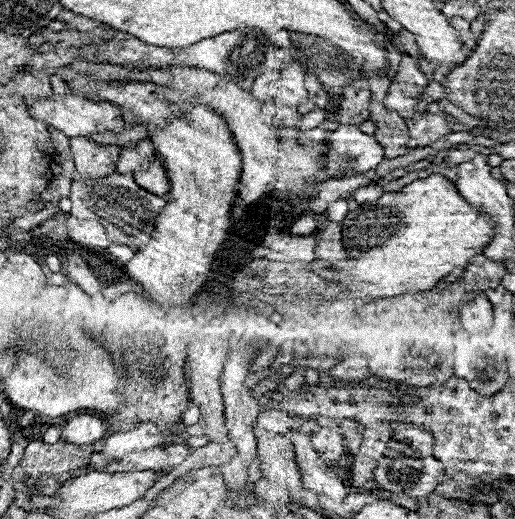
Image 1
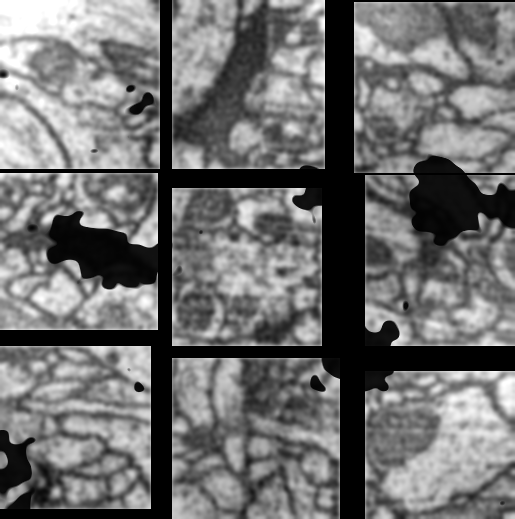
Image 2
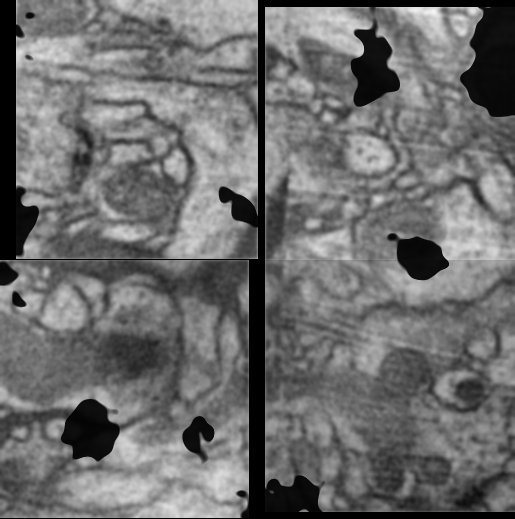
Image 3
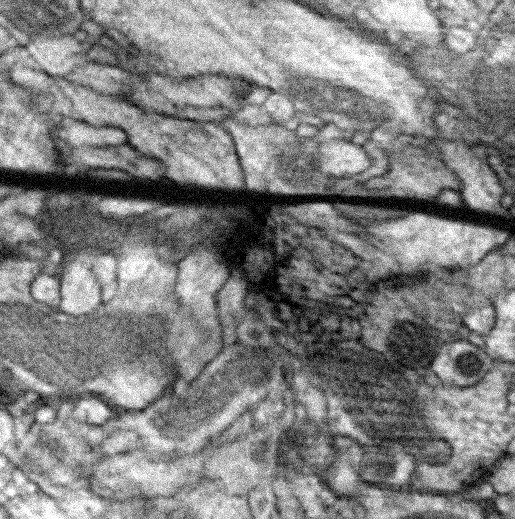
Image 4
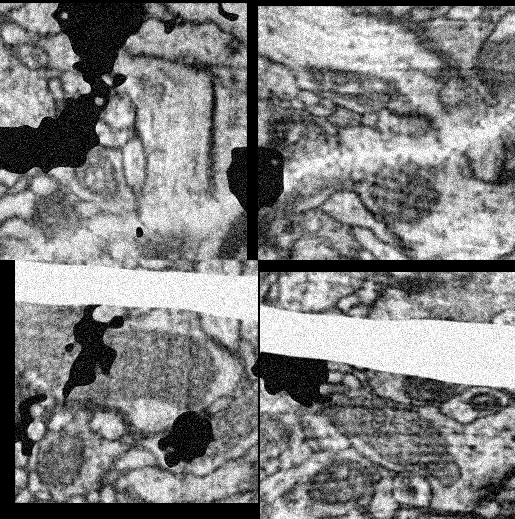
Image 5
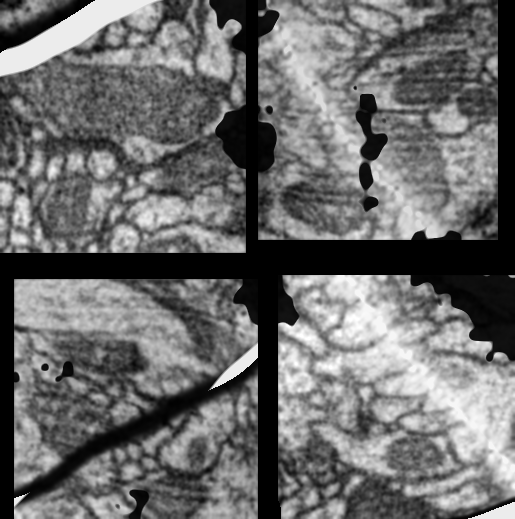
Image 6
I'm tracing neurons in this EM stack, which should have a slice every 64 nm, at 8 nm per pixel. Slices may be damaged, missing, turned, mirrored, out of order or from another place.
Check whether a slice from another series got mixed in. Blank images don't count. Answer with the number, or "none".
none

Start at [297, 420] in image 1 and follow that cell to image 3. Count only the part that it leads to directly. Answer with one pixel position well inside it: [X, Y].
[273, 428]

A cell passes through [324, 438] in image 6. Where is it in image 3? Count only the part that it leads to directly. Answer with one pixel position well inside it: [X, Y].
[140, 195]

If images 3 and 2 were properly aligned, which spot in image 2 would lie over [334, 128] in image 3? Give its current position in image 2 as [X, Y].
[146, 127]

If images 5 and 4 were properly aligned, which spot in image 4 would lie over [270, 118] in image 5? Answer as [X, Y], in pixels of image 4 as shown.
[270, 143]

